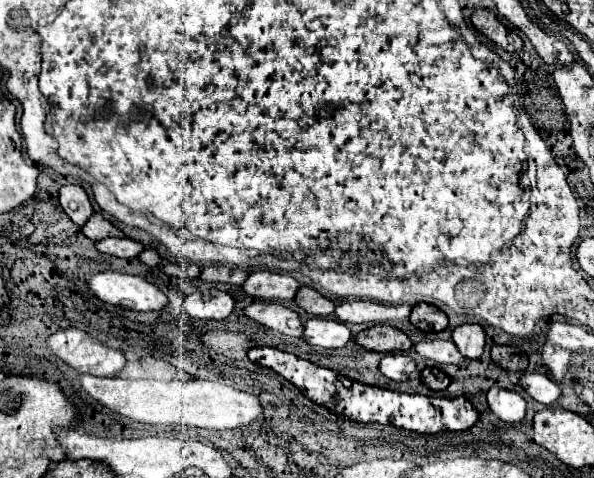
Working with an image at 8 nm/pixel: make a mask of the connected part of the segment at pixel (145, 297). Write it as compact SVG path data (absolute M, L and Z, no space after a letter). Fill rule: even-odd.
M117 271L97 273L91 277L89 287L101 301L133 311L159 311L167 305L165 293L137 275Z

